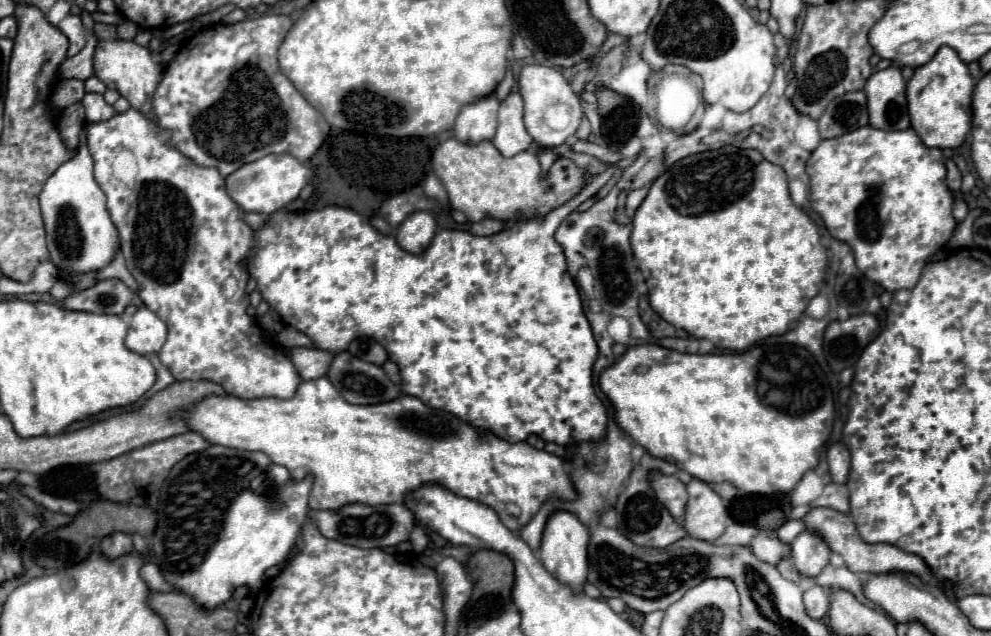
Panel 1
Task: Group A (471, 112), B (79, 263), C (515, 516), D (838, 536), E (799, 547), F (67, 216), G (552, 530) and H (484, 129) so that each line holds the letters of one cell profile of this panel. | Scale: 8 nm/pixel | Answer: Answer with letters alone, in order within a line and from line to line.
A H
B F
C
D
E
G

